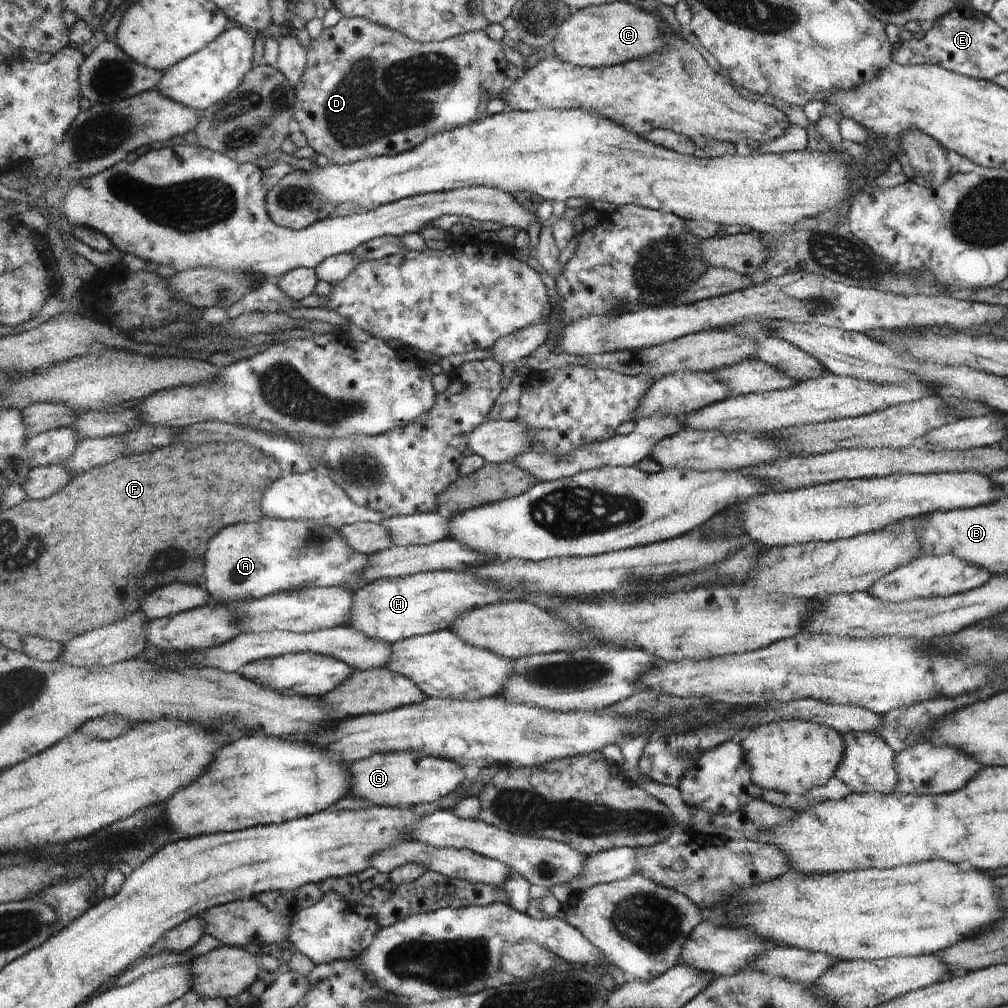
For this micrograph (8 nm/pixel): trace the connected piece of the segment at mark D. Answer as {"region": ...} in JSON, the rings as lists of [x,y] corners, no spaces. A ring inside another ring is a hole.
{"region":[[[344,17],[333,27],[323,28],[321,34],[316,39],[311,40],[311,44],[307,49],[304,74],[294,88],[294,118],[299,124],[300,130],[306,136],[310,148],[316,150],[318,154],[324,154],[329,163],[349,165],[356,161],[374,157],[393,157],[417,147],[421,142],[435,134],[481,121],[486,117],[485,110],[489,100],[496,95],[500,95],[500,92],[504,90],[504,80],[506,80],[506,68],[508,68],[508,65],[509,62],[504,58],[502,46],[498,42],[490,40],[482,31],[470,31],[456,38],[452,37],[450,40],[444,40],[444,42],[420,44],[420,42],[414,42],[414,39],[410,40],[401,32],[379,25],[367,18]]]}

